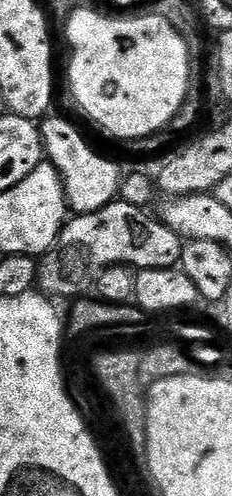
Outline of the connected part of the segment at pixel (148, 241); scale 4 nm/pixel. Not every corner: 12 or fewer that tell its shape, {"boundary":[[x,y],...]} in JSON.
{"boundary":[[115,200],[70,217],[37,268],[76,299],[107,266],[180,267],[185,242]]}

